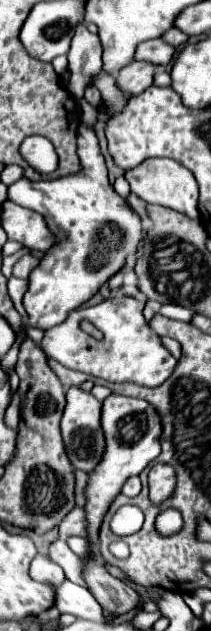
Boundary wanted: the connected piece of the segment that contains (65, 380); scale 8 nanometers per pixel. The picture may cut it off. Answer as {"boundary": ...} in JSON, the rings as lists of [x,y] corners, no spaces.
{"boundary":[[[48,359],[48,365],[50,365],[50,369],[58,375],[58,379],[62,381],[62,385],[64,387],[72,387],[72,385],[81,385],[85,381],[92,380],[94,381],[94,385],[103,385],[104,382],[100,381],[100,379],[96,379],[96,377],[89,377],[87,374],[78,373],[78,371],[70,371],[70,369],[66,369],[66,367],[62,367],[62,365],[56,361],[52,361],[52,359]]]}

